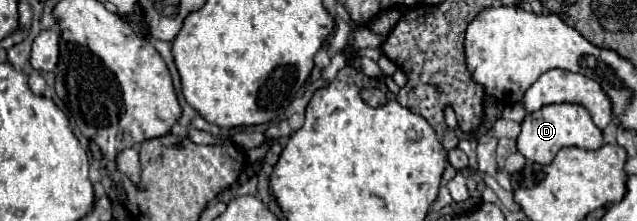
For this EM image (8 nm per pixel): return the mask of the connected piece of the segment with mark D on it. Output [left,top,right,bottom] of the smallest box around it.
[518,103,602,165]

